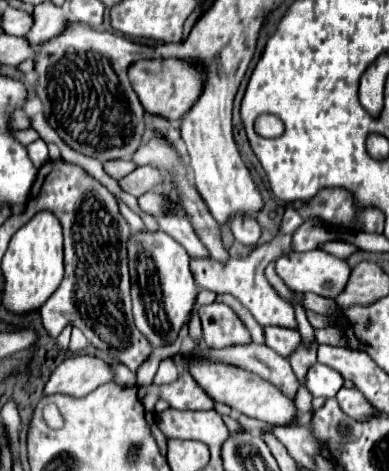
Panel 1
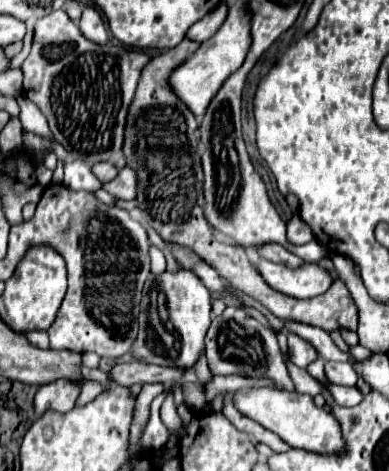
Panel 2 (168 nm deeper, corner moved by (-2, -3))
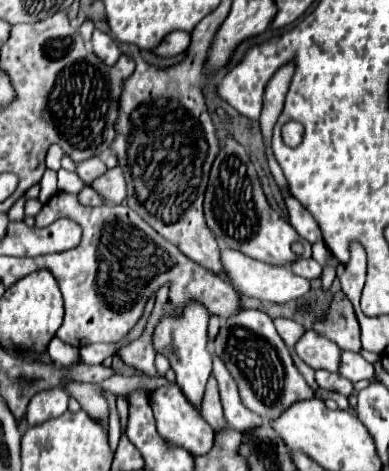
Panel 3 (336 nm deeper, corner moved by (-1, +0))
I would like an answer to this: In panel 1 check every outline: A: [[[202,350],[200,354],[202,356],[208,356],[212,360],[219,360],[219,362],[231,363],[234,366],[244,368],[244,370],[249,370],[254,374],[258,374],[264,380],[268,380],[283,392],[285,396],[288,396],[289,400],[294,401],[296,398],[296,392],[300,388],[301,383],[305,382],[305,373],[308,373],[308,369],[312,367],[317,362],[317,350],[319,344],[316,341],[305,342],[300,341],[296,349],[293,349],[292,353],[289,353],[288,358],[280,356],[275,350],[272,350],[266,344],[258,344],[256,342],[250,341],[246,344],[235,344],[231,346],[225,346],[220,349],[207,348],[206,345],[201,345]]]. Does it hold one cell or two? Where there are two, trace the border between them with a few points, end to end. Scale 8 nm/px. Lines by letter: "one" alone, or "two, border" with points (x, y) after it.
A: two, border (288, 358), (287, 360), (293, 373), (301, 382)

